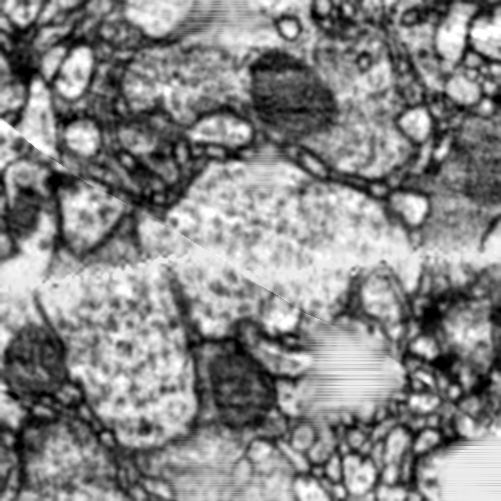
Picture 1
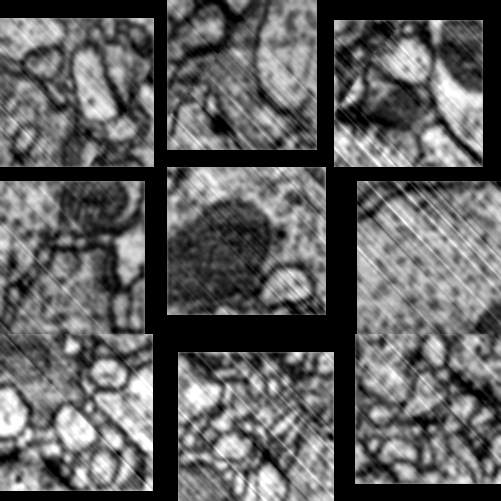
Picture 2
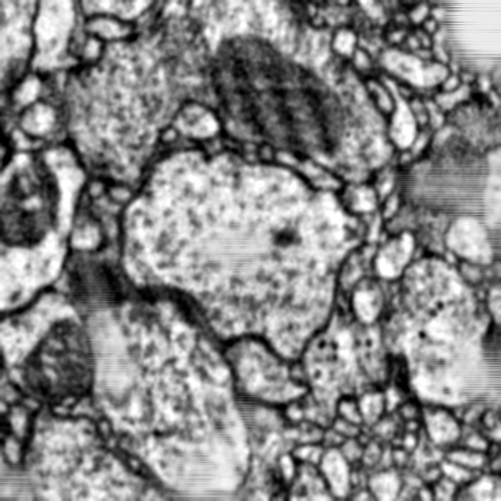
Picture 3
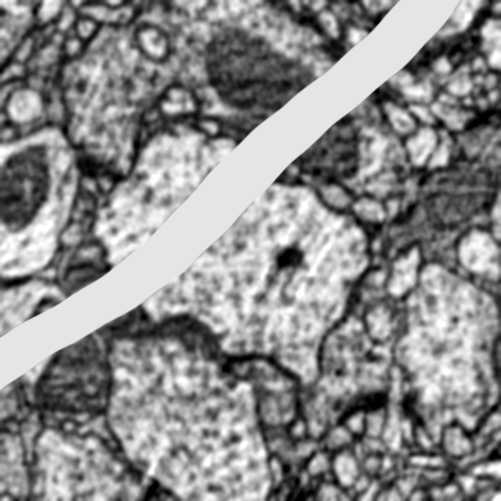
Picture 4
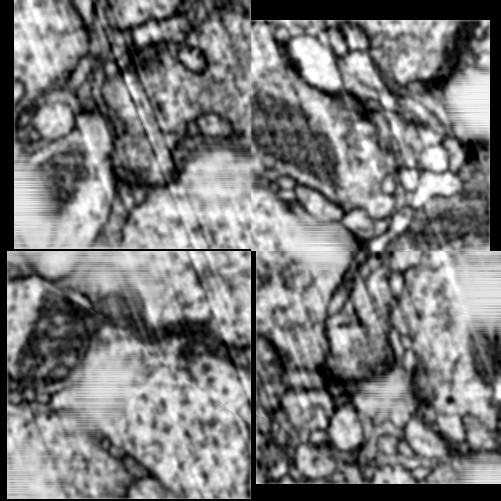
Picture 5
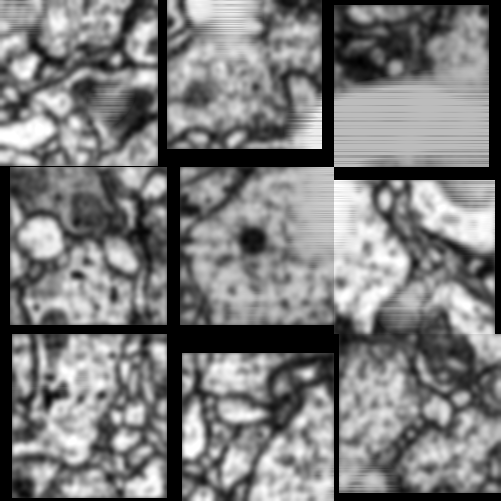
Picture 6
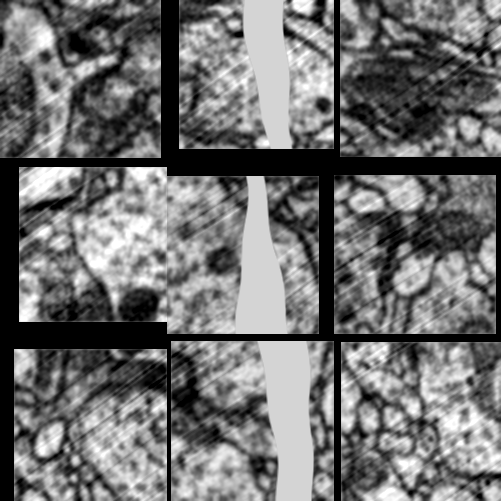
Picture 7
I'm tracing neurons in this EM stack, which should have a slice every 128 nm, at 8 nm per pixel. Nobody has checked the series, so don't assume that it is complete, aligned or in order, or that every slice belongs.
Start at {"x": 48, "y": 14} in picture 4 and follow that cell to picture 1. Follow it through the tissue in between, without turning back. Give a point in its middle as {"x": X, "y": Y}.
{"x": 75, "y": 73}

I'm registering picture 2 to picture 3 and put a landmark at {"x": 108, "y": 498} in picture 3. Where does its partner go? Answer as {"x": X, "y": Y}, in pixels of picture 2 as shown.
{"x": 47, "y": 327}

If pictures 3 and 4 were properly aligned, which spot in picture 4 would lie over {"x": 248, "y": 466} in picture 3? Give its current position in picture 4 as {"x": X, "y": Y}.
{"x": 267, "y": 486}

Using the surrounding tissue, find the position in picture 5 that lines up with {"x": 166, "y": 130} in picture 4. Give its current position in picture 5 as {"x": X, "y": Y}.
{"x": 207, "y": 152}

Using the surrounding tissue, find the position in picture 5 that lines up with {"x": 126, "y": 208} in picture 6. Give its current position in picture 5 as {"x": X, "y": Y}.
{"x": 386, "y": 244}

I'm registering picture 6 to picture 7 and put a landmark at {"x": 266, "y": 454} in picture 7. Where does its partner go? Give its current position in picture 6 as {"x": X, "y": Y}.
{"x": 232, "y": 466}

